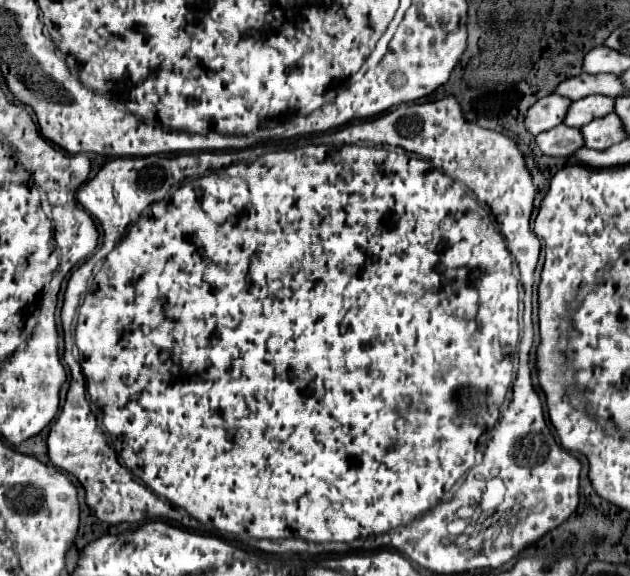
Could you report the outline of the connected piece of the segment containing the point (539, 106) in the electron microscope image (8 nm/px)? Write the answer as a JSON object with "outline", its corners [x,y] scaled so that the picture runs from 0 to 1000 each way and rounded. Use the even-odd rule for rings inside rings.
{"outline":[[[871,163],[871,167],[852,174],[830,201],[833,222],[846,236],[852,236],[856,229],[881,222],[884,215],[894,212],[903,181],[906,181],[903,170],[894,170],[894,167],[884,167],[884,163]]]}

